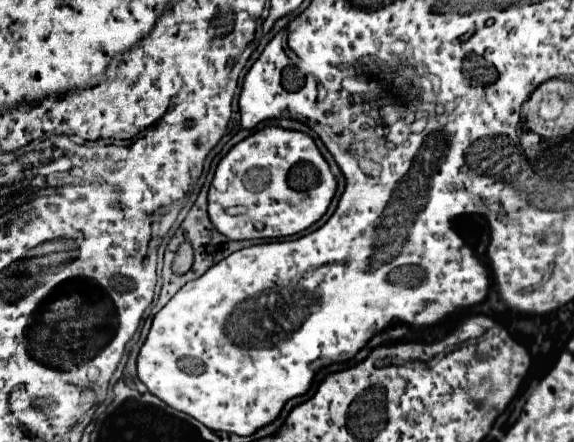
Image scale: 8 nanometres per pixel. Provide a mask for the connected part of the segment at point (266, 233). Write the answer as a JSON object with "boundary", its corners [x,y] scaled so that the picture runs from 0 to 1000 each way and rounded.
{"boundary":[[[460,285],[383,362],[362,430],[362,484],[373,511],[404,543],[495,538],[554,502],[585,425],[589,407],[540,303]]]}

